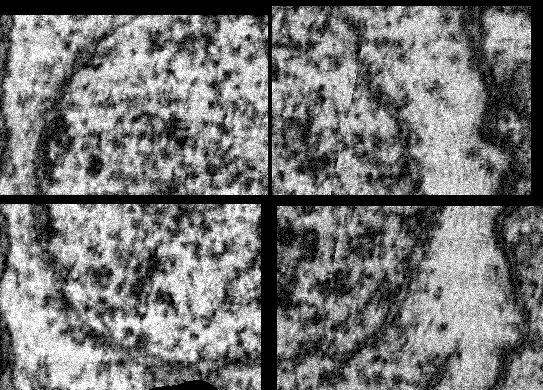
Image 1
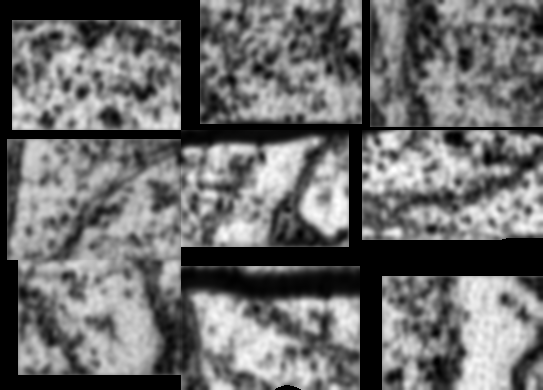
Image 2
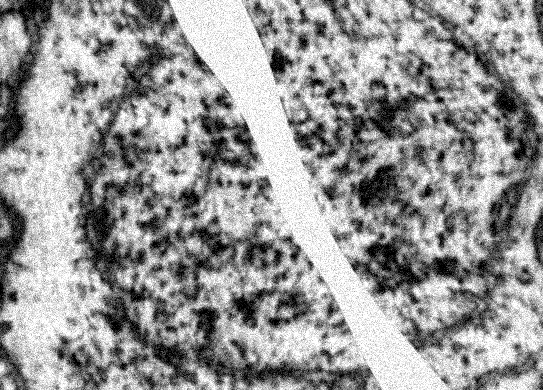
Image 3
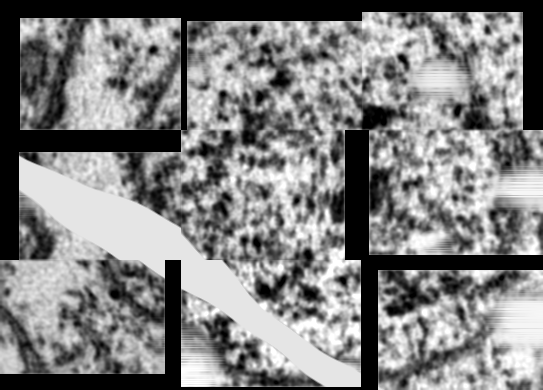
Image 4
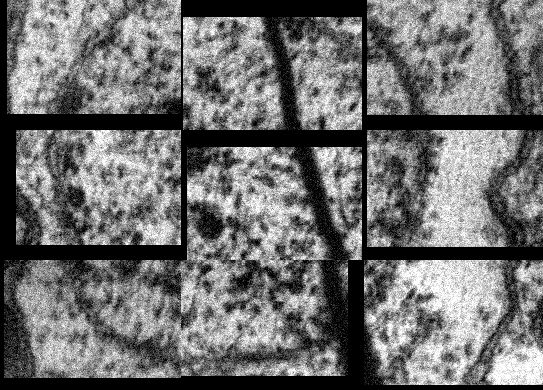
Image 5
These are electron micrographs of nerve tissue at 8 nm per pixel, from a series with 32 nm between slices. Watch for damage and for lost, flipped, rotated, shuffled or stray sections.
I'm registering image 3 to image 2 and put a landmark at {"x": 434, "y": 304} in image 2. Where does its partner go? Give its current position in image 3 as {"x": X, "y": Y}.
{"x": 112, "y": 157}

